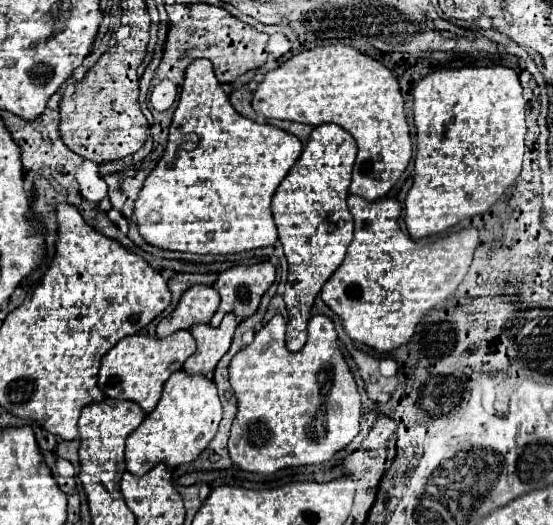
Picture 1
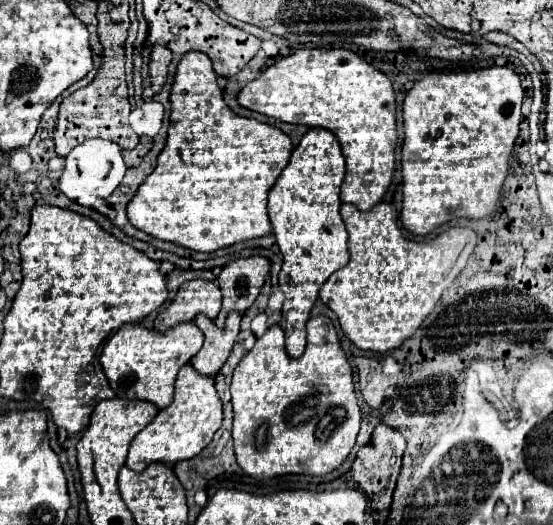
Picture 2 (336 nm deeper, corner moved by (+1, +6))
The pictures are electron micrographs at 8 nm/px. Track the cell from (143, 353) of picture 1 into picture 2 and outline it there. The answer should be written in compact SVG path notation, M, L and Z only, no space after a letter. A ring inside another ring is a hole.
M182 322L166 332L146 330L142 324L124 324L104 344L100 362L116 396L148 400L158 408L166 408L172 402L178 370L190 362L190 358L202 348L202 342L204 334L194 322Z

